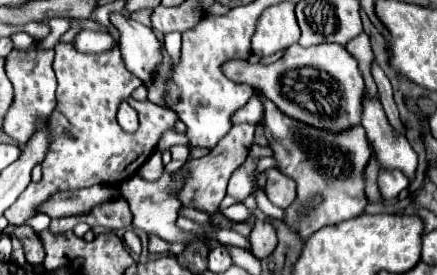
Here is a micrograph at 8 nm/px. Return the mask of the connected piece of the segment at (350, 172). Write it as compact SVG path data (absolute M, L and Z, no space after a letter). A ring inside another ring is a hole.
M258 92L254 94L264 104L264 116L258 124L264 128L264 136L274 152L276 166L280 172L284 172L298 184L298 196L294 204L290 204L284 210L286 212L284 222L302 240L308 240L322 226L350 220L364 214L368 204L368 198L364 192L364 186L366 186L364 170L370 162L372 150L368 146L362 124L356 124L342 132L314 128L310 124L304 124L300 120L286 116L274 102L266 100L266 96L260 96ZM316 196L320 196L322 202L310 212L306 212L306 204L310 204L310 200L314 200Z

